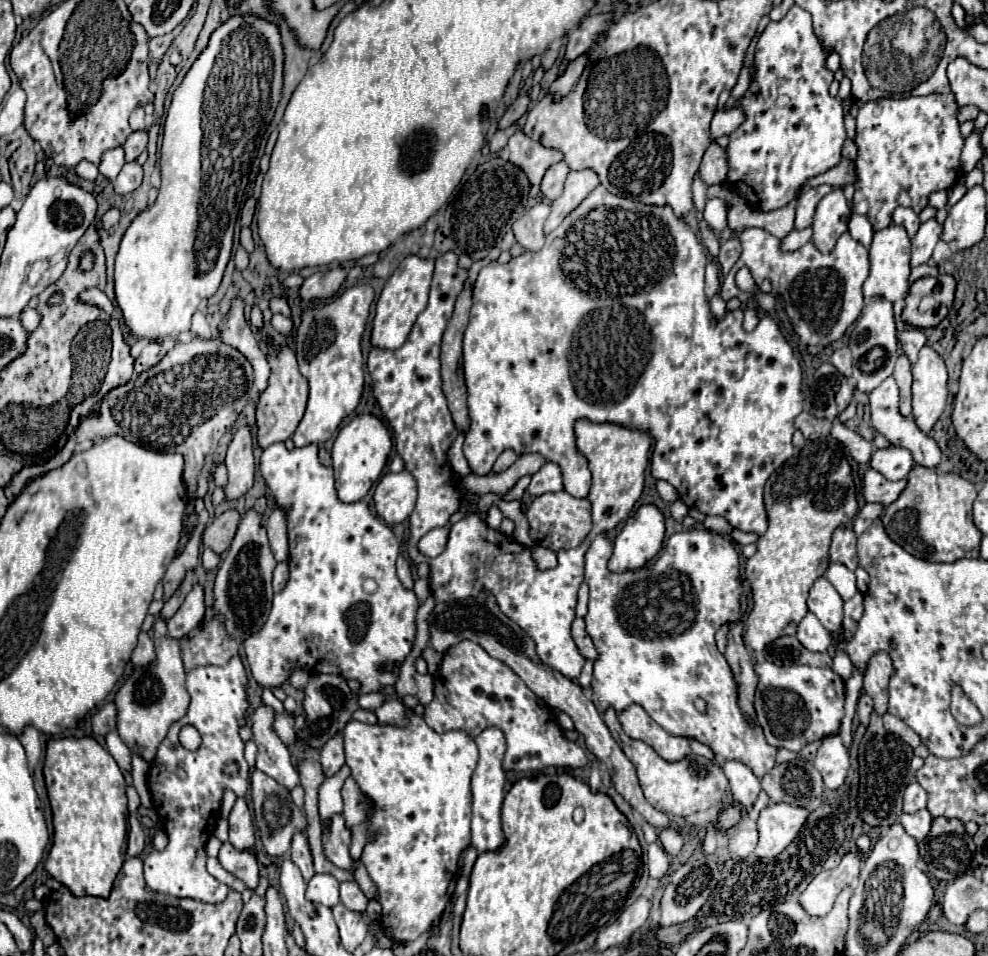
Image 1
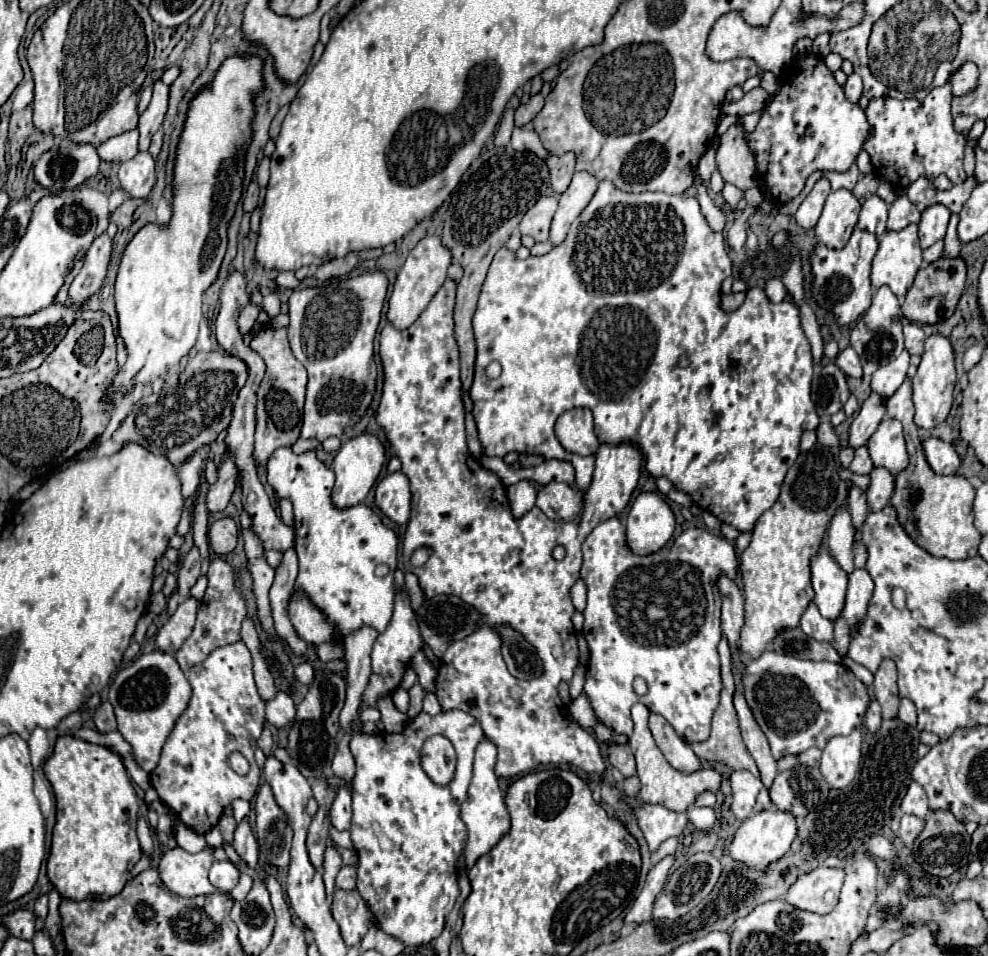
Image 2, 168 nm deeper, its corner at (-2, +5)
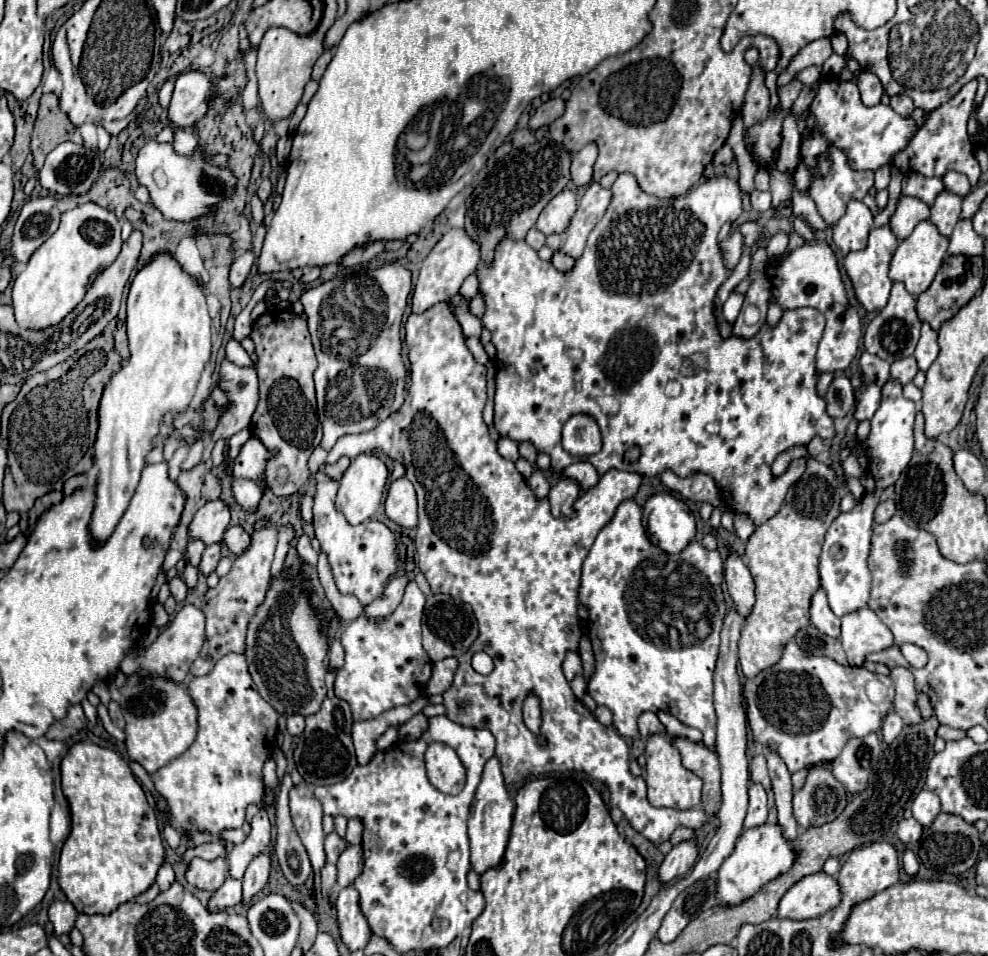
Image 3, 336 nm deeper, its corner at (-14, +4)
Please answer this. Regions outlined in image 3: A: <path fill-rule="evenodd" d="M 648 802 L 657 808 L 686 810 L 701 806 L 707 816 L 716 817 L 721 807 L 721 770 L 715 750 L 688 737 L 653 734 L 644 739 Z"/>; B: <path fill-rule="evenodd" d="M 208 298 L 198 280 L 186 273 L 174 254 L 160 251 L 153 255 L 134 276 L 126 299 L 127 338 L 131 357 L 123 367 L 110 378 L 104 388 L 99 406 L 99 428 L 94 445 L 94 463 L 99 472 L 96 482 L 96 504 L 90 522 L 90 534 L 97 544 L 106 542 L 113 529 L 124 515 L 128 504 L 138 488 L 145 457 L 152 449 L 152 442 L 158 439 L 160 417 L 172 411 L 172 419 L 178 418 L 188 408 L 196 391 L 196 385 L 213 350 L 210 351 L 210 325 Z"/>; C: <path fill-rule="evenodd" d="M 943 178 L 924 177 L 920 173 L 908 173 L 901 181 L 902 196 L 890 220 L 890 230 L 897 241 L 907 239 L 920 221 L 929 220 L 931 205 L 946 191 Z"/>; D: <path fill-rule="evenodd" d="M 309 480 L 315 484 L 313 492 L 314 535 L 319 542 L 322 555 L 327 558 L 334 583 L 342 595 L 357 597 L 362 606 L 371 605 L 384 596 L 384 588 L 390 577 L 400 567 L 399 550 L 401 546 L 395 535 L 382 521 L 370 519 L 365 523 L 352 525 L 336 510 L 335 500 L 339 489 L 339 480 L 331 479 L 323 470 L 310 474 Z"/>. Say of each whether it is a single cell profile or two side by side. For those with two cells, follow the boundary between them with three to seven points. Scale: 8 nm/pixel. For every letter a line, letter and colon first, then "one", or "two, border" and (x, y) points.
A: two, border (670, 737), (671, 744), (679, 753), (681, 763), (702, 781), (701, 805)
B: one
C: two, border (903, 196), (917, 196), (930, 206)
D: one

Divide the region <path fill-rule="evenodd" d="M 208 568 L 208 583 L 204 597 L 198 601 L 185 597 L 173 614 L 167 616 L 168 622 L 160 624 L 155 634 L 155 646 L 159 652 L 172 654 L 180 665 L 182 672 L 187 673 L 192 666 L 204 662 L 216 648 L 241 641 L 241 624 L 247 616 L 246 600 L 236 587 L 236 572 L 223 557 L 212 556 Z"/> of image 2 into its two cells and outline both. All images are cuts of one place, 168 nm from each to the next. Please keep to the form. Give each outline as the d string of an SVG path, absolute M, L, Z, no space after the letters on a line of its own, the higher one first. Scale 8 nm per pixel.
M212 556L208 568L208 583L204 597L198 602L197 617L192 634L185 640L178 652L173 654L182 672L187 673L192 666L204 662L216 648L241 641L241 624L247 616L246 600L236 587L236 572L223 557Z
M185 597L177 610L167 616L168 622L164 626L160 624L155 634L155 646L159 652L173 655L184 645L195 626L198 602L193 597Z

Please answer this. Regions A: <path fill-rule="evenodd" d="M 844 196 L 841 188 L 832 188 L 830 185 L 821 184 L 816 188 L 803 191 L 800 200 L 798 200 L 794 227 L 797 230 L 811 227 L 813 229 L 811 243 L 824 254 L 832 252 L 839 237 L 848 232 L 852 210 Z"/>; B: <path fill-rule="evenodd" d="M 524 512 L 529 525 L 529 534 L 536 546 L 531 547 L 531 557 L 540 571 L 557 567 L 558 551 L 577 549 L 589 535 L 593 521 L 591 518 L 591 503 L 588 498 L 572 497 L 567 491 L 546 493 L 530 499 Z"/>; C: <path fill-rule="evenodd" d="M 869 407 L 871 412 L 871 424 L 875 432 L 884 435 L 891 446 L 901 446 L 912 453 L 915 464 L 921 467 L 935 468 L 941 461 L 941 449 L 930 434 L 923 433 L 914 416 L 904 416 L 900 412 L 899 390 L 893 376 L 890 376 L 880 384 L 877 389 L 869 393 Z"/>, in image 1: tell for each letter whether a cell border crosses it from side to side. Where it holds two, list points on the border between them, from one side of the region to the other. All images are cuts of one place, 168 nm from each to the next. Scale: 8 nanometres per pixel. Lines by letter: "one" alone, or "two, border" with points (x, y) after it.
A: two, border (833, 188), (815, 206), (811, 226)
B: two, border (536, 544), (547, 548), (557, 553)
C: one

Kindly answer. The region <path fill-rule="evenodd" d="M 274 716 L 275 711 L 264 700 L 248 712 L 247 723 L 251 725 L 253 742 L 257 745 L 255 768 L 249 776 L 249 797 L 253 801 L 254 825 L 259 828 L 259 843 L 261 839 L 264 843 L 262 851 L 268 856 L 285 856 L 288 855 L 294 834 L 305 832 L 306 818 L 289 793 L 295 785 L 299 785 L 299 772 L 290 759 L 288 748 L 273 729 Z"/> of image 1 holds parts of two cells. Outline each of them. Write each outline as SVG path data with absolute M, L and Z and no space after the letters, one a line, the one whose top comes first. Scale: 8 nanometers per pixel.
M264 700L248 712L247 723L251 725L253 742L257 745L255 768L272 777L289 792L299 785L299 772L290 759L288 748L273 729L274 716L275 711Z
M254 768L250 771L249 788L249 797L253 801L254 825L259 828L259 843L261 839L264 843L262 851L265 851L268 856L288 855L294 834L305 832L304 811L294 804L288 789L283 788L283 785L277 783L272 777L266 776L266 773L262 773L259 769Z

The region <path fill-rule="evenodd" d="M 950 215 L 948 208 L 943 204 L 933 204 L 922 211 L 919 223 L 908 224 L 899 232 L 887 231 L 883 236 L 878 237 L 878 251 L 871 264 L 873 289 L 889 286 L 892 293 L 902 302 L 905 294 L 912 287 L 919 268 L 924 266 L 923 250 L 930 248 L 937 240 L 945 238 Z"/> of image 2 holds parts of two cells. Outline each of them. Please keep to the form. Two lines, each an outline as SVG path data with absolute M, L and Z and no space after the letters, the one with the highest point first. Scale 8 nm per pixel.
M943 204L928 206L921 213L919 221L919 242L926 250L937 240L944 239L951 213Z
M919 223L908 224L899 232L887 231L878 239L878 251L871 264L871 286L874 290L889 286L892 293L902 302L912 287L919 268L924 266L923 249L919 242Z

